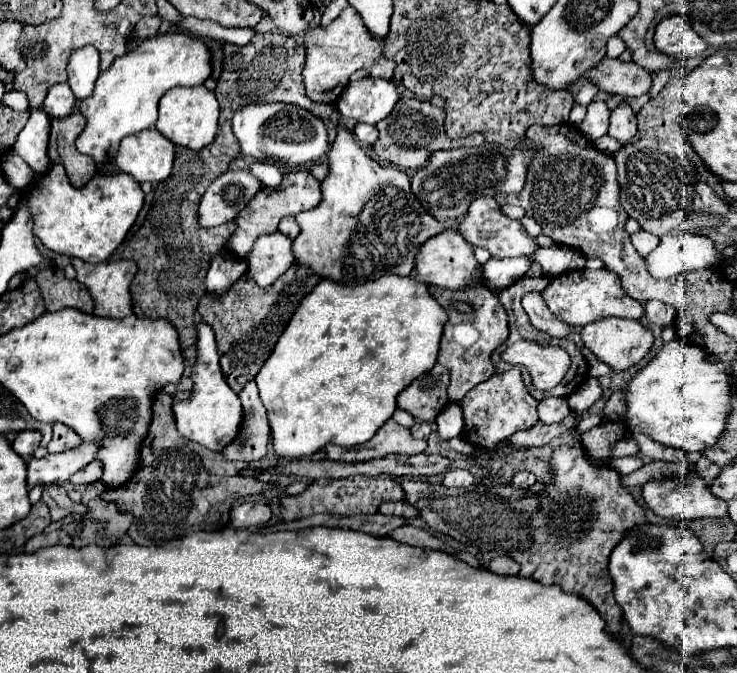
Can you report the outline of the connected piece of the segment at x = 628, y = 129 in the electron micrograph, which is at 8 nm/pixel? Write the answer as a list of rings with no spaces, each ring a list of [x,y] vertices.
[[[621,103],[611,111],[611,125],[609,135],[615,137],[619,143],[631,143],[633,135],[637,133],[637,117],[629,103]]]

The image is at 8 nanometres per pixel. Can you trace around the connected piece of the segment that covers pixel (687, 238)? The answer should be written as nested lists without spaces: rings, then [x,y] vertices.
[[[675,231],[663,235],[659,247],[655,247],[645,259],[653,277],[667,279],[677,273],[715,267],[717,251],[713,241],[705,235]]]

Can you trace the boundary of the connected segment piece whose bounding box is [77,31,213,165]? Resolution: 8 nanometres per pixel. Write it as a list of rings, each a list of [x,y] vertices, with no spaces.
[[[169,31],[157,37],[149,37],[141,43],[141,49],[135,49],[119,59],[115,59],[115,63],[111,65],[111,69],[103,71],[99,75],[99,79],[95,81],[95,89],[93,93],[79,101],[79,111],[85,115],[87,125],[83,129],[83,133],[77,139],[77,149],[89,157],[95,159],[95,163],[103,165],[103,163],[111,163],[115,161],[117,149],[119,149],[119,141],[127,135],[139,133],[143,129],[149,129],[155,125],[157,121],[157,103],[159,99],[165,95],[165,91],[169,91],[171,87],[189,87],[189,85],[203,85],[209,75],[211,75],[213,67],[211,67],[211,51],[209,47],[193,35],[181,33],[181,31]]]

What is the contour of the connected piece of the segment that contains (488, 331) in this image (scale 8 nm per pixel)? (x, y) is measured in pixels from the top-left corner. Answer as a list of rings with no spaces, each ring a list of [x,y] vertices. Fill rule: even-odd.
[[[471,287],[469,291],[447,291],[447,289],[433,289],[435,299],[445,307],[449,313],[449,323],[445,325],[443,337],[441,337],[441,349],[439,349],[439,363],[449,369],[451,383],[449,383],[449,401],[459,403],[469,389],[473,389],[477,383],[487,381],[493,373],[495,367],[491,363],[491,353],[505,343],[509,337],[509,321],[507,313],[501,307],[499,299],[485,287]],[[453,303],[467,303],[473,309],[473,315],[459,313]]]

